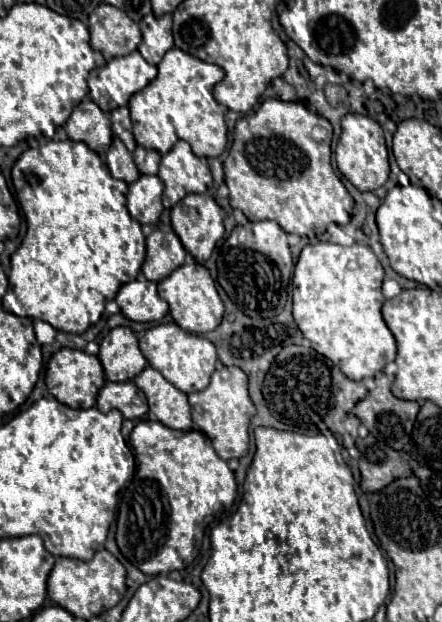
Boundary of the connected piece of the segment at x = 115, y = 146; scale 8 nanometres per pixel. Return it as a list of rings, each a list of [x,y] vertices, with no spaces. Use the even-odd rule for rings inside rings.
[[[114,138],[112,140],[112,146],[106,154],[106,164],[110,168],[110,174],[118,180],[124,180],[128,184],[132,184],[134,180],[138,180],[140,172],[134,164],[134,158],[132,154],[124,148],[124,142],[120,138]]]

